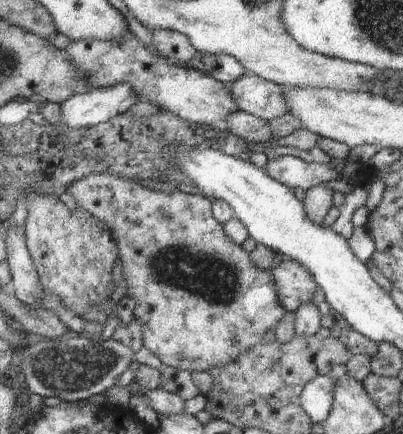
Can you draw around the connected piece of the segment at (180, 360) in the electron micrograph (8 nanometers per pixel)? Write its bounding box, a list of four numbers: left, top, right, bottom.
[67,174,288,372]

